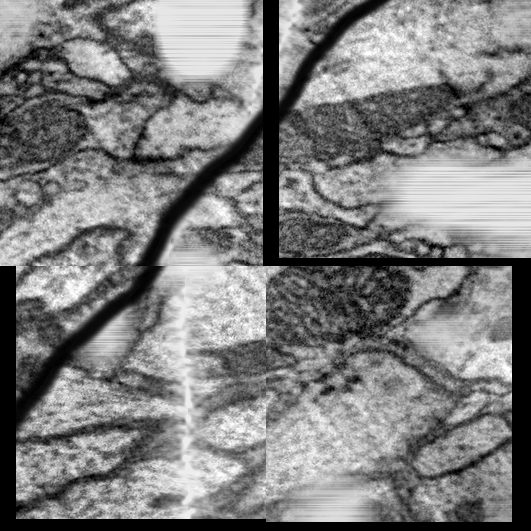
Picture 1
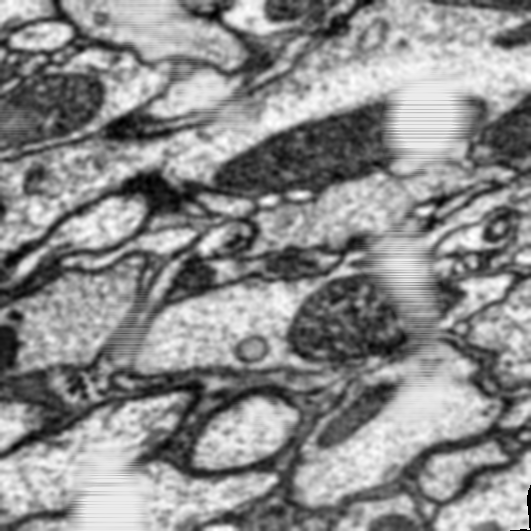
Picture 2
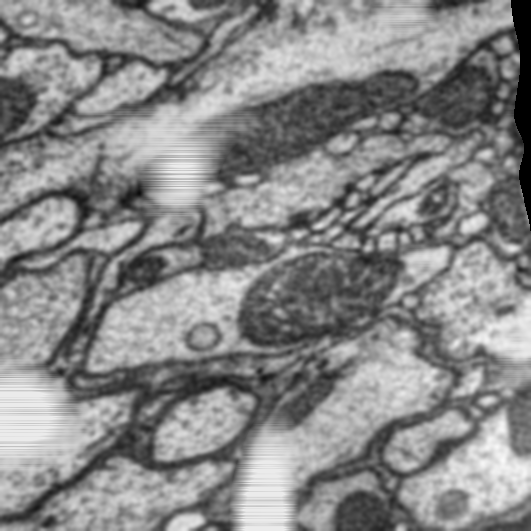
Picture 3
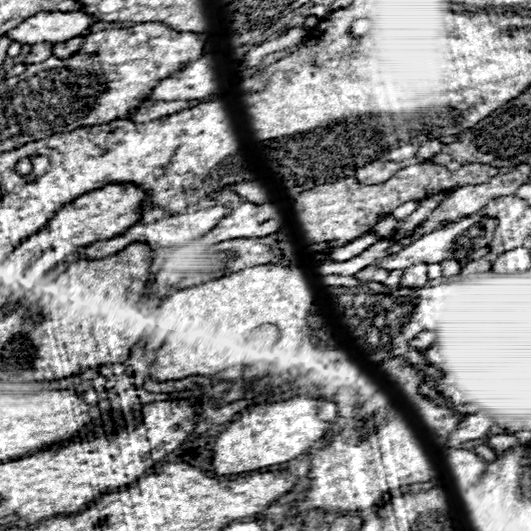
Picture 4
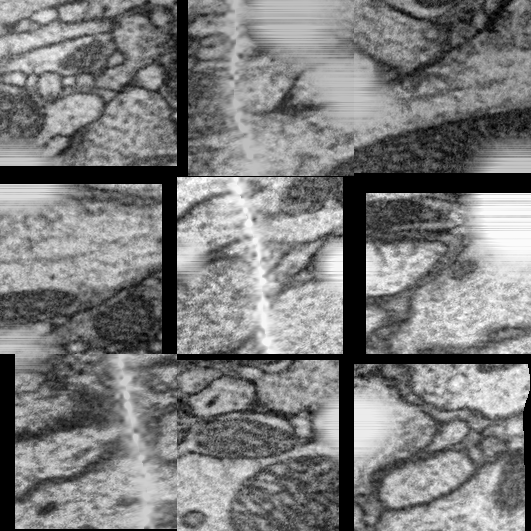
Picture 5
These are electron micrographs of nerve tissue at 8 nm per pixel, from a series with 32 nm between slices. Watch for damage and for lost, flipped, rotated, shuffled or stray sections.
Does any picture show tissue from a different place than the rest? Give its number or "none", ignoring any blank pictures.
none

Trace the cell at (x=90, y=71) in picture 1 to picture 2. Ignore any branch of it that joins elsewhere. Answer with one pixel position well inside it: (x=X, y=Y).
(x=44, y=36)

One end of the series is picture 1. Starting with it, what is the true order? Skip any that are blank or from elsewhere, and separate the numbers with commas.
1, 5, 4, 3, 2

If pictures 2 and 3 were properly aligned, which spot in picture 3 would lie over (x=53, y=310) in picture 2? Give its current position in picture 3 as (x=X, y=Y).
(x=2, y=313)

